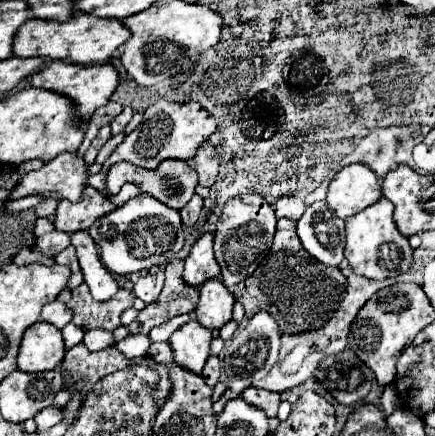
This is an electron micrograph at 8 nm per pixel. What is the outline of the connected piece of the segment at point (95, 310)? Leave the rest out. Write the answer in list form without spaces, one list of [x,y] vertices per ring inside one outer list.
[[[82,283],[80,287],[76,287],[72,291],[72,299],[68,301],[68,307],[74,311],[74,323],[82,329],[94,329],[94,327],[102,327],[102,329],[116,329],[120,327],[120,315],[124,309],[134,305],[136,295],[132,291],[120,289],[116,293],[116,297],[112,297],[110,301],[96,301],[90,291],[88,285]]]

